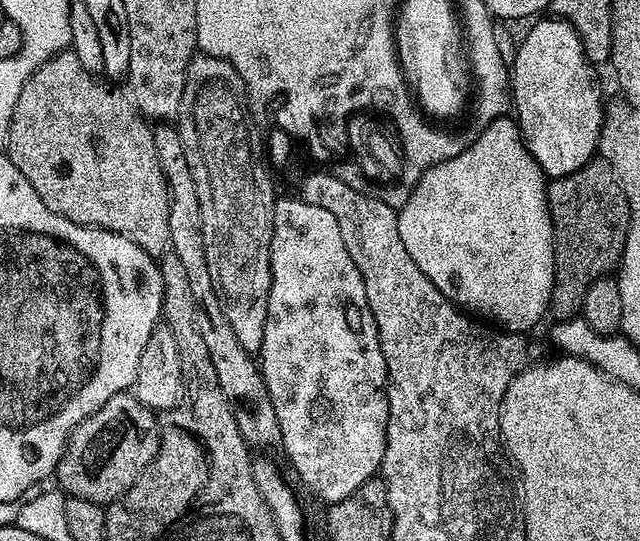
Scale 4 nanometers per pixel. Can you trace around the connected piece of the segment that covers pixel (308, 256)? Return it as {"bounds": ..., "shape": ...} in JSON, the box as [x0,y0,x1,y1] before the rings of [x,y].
{"bounds":[258,196,388,504],"shape":[[[299,196],[293,198],[277,197],[272,217],[272,239],[270,240],[270,290],[266,304],[266,324],[262,332],[262,344],[258,351],[260,375],[268,389],[270,400],[274,404],[274,416],[278,416],[280,429],[280,446],[288,453],[296,474],[324,501],[331,504],[338,500],[346,500],[366,480],[370,480],[379,471],[382,456],[386,448],[386,424],[388,423],[388,373],[386,360],[382,356],[382,344],[378,336],[378,328],[374,324],[374,316],[370,312],[370,304],[366,300],[366,284],[362,280],[362,272],[358,272],[358,264],[346,252],[346,244],[342,240],[342,231],[338,229],[338,220],[313,202],[306,202]]]}

